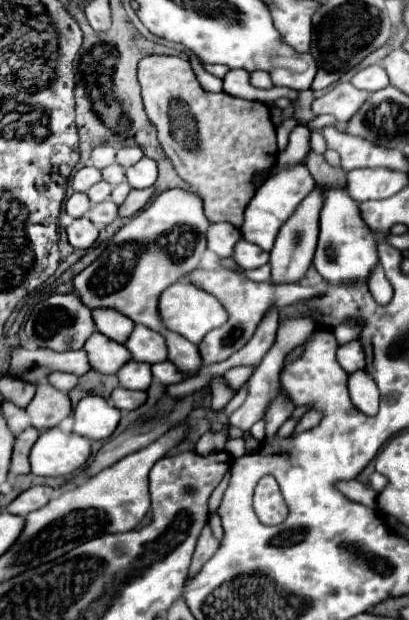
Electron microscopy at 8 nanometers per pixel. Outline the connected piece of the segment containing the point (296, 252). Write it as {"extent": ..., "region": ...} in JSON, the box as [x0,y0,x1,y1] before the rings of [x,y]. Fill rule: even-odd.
{"extent":[270,185,326,283],"region":[[[314,185],[314,189],[304,197],[304,201],[292,213],[292,217],[282,225],[276,237],[274,249],[270,251],[272,283],[298,283],[308,271],[318,243],[318,219],[324,205],[324,191],[326,191],[326,185]]]}

